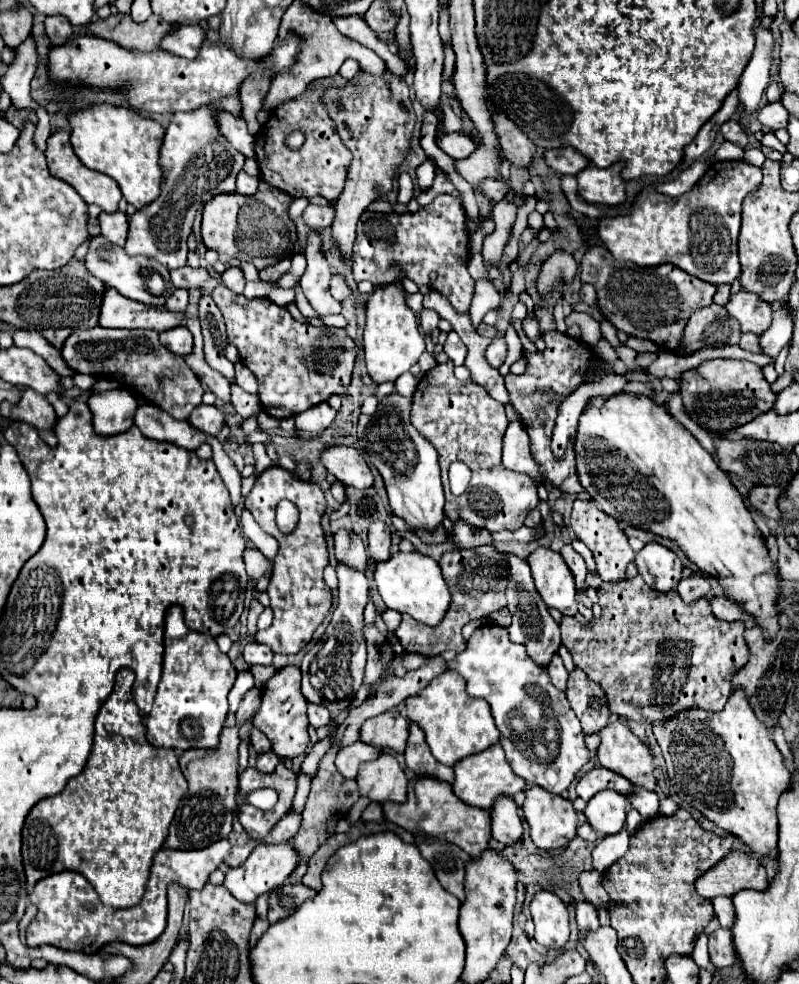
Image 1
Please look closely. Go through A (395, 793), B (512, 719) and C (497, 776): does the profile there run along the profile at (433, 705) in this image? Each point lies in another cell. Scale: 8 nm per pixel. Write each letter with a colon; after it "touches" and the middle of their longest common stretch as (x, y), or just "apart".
A: apart
B: touches (478, 697)
C: touches (476, 753)

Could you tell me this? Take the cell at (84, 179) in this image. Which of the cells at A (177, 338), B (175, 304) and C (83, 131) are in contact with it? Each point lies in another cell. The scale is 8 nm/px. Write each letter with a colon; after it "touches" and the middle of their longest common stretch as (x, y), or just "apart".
A: apart
B: apart
C: touches (91, 168)

